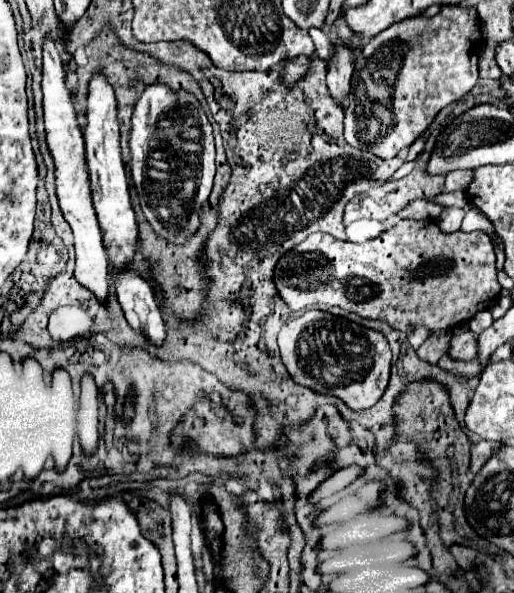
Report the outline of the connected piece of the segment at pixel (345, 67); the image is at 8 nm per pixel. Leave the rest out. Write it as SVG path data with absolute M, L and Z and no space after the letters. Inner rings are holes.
M335 46L335 56L327 72L327 88L337 104L343 104L349 94L349 82L353 74L351 58L355 52L357 50L347 50L347 46Z

